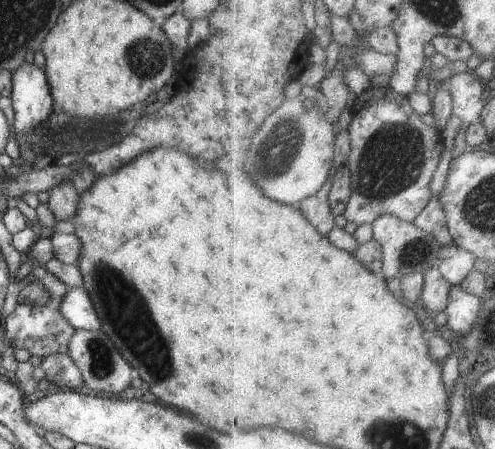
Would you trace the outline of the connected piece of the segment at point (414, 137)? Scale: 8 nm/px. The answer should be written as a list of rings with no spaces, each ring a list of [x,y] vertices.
[[[391,86],[369,88],[356,98],[352,114],[350,129],[353,144],[350,150],[350,166],[353,170],[353,195],[344,215],[348,221],[354,221],[358,225],[374,225],[381,216],[389,214],[415,222],[435,197],[432,182],[438,172],[442,152],[446,148],[444,137],[436,127],[428,126],[422,120],[422,115],[412,106],[408,96],[404,96]]]

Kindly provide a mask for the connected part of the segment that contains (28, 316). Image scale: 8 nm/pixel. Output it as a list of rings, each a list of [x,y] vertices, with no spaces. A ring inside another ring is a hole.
[[[35,265],[29,274],[34,278],[34,282],[45,286],[45,289],[49,292],[49,299],[43,305],[36,306],[20,303],[19,300],[14,311],[4,322],[6,324],[6,338],[12,341],[14,348],[29,350],[31,356],[44,358],[51,354],[64,354],[68,350],[69,340],[73,336],[75,328],[62,316],[59,306],[70,287],[60,282],[42,265]]]

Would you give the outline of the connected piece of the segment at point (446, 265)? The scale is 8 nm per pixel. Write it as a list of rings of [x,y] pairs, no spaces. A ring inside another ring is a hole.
[[[458,243],[443,245],[441,250],[441,269],[444,276],[454,285],[462,285],[463,280],[474,270],[478,257]]]

